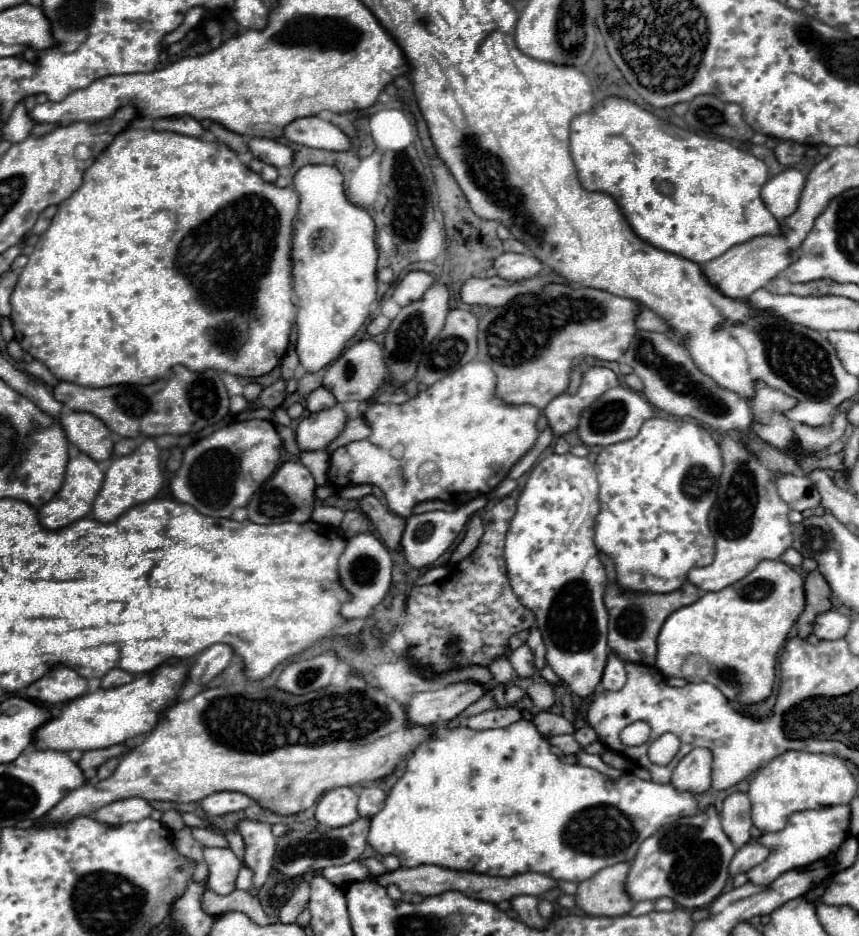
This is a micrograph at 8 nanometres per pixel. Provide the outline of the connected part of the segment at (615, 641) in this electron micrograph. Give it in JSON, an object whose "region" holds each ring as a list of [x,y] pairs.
{"region":[[[598,554],[606,574],[608,574],[608,588],[604,594],[604,604],[608,608],[608,646],[612,652],[622,660],[622,662],[636,662],[636,664],[646,664],[654,666],[656,662],[656,638],[660,634],[662,624],[666,618],[676,612],[682,606],[688,606],[700,598],[700,590],[686,582],[680,590],[670,592],[670,594],[632,594],[632,592],[622,592],[614,580],[614,564],[606,554]]]}

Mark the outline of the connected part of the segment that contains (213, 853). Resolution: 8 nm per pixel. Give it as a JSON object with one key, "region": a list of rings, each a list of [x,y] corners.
{"region":[[[204,848],[204,860],[210,872],[208,888],[216,894],[230,894],[236,888],[234,882],[242,868],[238,856],[230,848]]]}

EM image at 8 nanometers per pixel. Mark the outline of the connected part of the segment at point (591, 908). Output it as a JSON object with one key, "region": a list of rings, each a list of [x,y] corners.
{"region":[[[620,862],[580,882],[574,896],[578,908],[590,916],[628,914],[634,908],[634,902],[624,890],[624,878],[628,878],[628,864]]]}

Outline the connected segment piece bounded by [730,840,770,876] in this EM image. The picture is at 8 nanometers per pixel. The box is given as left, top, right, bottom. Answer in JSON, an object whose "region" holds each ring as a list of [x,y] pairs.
{"region":[[[756,840],[748,842],[744,848],[740,848],[734,854],[734,858],[730,862],[730,876],[736,876],[740,872],[748,872],[750,868],[754,868],[762,860],[766,860],[768,854],[770,854],[770,850],[766,846],[762,846],[760,842],[756,842]]]}

